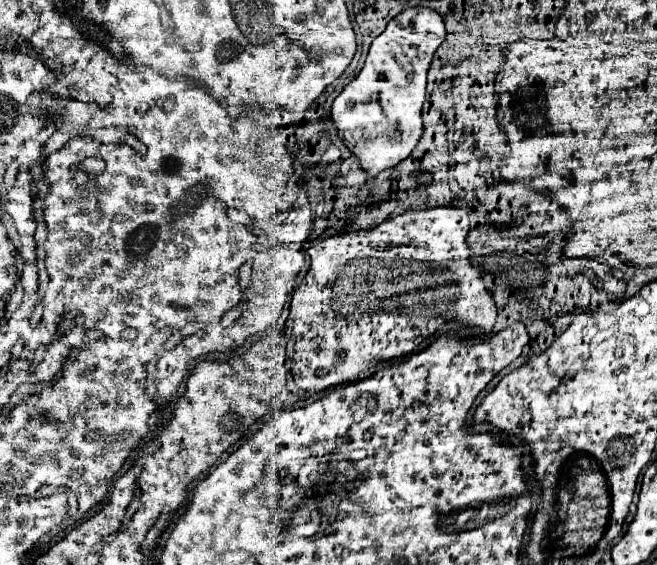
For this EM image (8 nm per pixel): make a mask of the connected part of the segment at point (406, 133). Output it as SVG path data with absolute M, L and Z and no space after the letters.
M414 7L414 9L402 11L398 17L394 17L388 23L386 31L372 41L362 71L334 99L330 119L334 121L338 137L358 157L360 167L368 175L374 177L384 169L396 167L400 161L404 161L414 151L416 143L420 141L422 103L426 99L426 73L430 69L436 49L440 47L440 43L444 39L446 39L446 27L444 27L442 17L436 11L430 11L424 7Z

